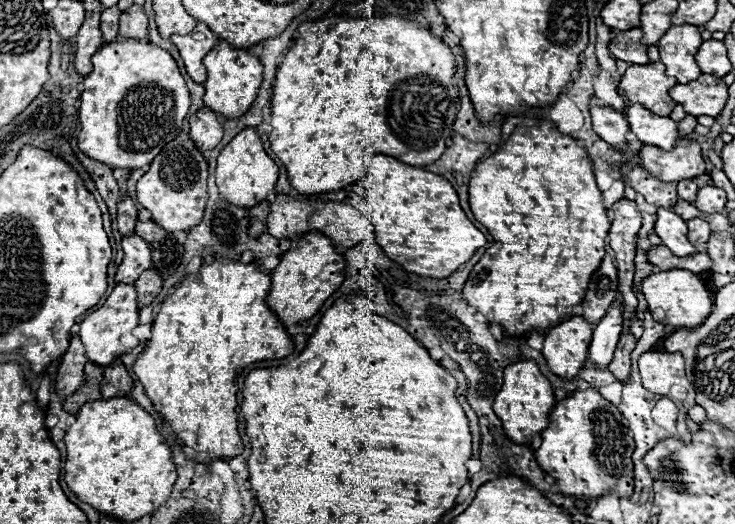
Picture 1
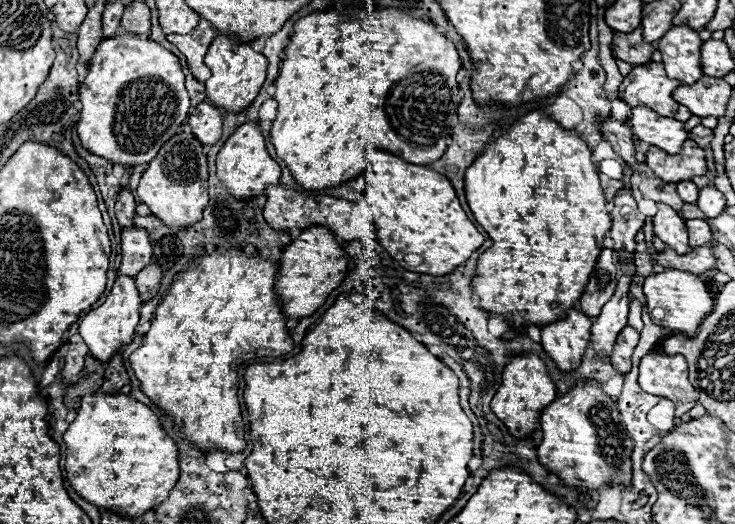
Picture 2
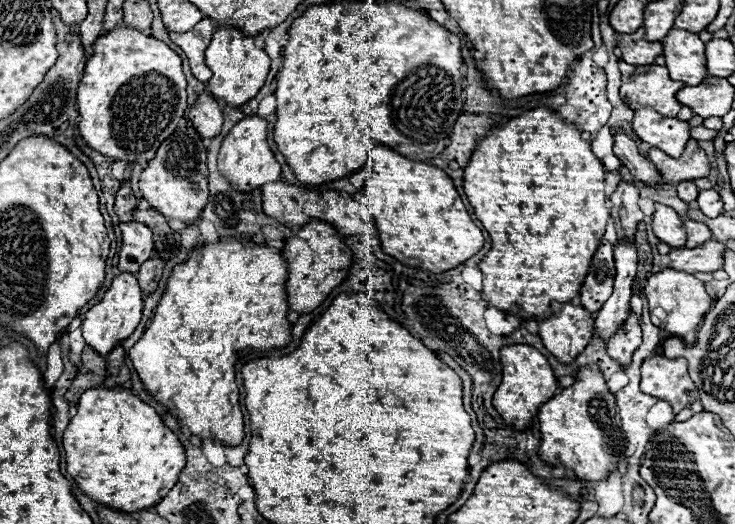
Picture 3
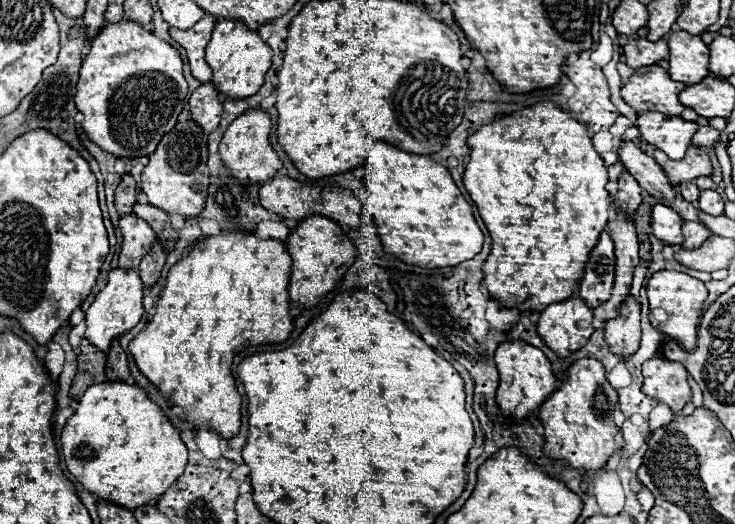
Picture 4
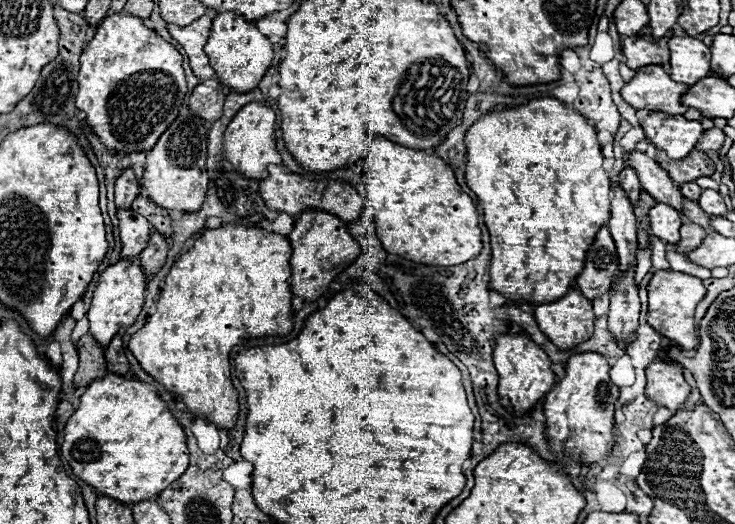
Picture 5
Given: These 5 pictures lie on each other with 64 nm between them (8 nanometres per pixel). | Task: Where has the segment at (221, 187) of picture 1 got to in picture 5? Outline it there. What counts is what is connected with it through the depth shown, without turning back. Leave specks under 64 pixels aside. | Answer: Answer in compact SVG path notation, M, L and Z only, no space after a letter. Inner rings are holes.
M252 102L244 106L228 124L224 132L224 144L222 152L226 160L232 160L232 166L242 178L250 180L264 180L268 176L268 164L282 164L282 158L274 144L274 126L276 126L276 114L264 104L264 102Z

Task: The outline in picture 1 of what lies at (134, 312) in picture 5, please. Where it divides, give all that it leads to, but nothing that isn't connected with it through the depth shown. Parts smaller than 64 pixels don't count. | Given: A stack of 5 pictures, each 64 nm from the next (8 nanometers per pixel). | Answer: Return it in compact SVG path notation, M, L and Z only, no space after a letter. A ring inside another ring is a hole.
M116 284L114 292L108 296L104 306L90 316L84 318L80 324L80 340L86 348L86 356L90 362L98 366L108 366L122 354L128 354L132 348L138 346L138 338L132 336L132 330L138 326L138 306L136 306L136 290L132 284Z

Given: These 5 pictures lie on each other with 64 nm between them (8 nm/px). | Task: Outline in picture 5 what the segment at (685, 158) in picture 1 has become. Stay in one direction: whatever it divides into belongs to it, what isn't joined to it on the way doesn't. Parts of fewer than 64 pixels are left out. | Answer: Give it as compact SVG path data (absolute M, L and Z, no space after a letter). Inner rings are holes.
M658 150L656 160L664 170L668 170L670 178L676 184L694 182L700 176L712 176L714 168L716 168L714 162L708 158L708 154L704 154L700 150L692 150L692 154L688 154L684 160L670 160L670 158L666 158L666 154L662 154Z

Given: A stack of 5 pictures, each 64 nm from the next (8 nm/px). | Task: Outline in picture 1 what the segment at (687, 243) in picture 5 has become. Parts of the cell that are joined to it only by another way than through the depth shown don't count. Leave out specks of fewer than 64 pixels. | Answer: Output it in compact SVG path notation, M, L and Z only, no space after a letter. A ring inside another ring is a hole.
M692 218L692 220L688 220L688 228L690 228L690 232L688 232L690 242L698 248L704 248L704 244L708 242L708 238L712 234L708 222L702 218Z

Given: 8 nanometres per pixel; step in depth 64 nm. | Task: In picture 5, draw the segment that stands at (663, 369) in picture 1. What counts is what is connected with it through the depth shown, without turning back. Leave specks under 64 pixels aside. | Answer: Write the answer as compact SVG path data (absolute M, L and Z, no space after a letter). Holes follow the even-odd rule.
M652 362L646 366L646 396L658 406L676 412L690 396L690 386L684 380L682 366L670 362Z

